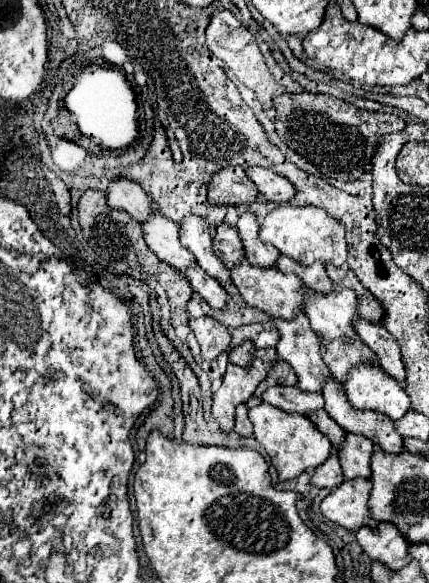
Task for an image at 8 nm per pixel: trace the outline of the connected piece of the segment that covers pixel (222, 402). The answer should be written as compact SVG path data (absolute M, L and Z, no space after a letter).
M260 358L252 362L248 368L240 368L236 364L228 364L222 386L212 398L212 416L220 424L222 432L232 432L234 428L234 410L238 404L244 404L258 384L268 376L268 370Z

